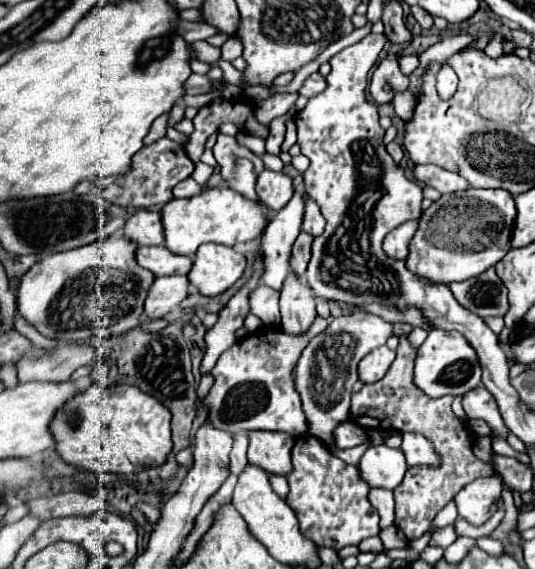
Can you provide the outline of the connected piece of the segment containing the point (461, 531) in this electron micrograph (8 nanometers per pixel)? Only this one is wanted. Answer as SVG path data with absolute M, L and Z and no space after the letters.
M500 507L484 525L480 525L480 527L474 527L474 525L470 525L468 521L464 521L464 519L456 519L454 521L454 529L456 529L456 535L458 537L472 537L472 539L478 539L478 537L486 537L486 535L490 535L496 527L498 527L498 523L502 521L502 517L504 517L504 509Z

